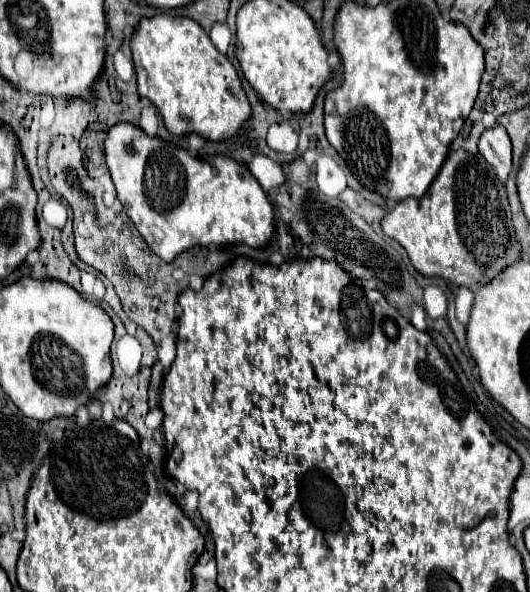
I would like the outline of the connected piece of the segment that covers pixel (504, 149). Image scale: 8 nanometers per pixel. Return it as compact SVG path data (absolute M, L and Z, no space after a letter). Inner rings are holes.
M495 124L481 134L479 152L493 166L499 180L505 182L511 172L511 140L501 124Z

